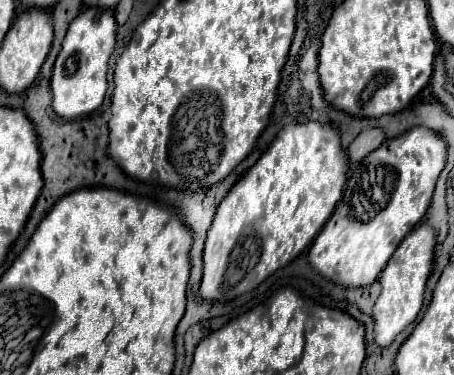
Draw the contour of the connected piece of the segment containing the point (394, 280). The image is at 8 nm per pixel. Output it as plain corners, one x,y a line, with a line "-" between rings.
426,222
418,224
396,248
392,258
388,260
386,268
380,274
382,292
374,304
374,334
378,346
390,346
392,340
416,320
418,312
422,310
422,296
426,288
426,280
432,272
432,258
434,258
434,244
436,244
436,230

